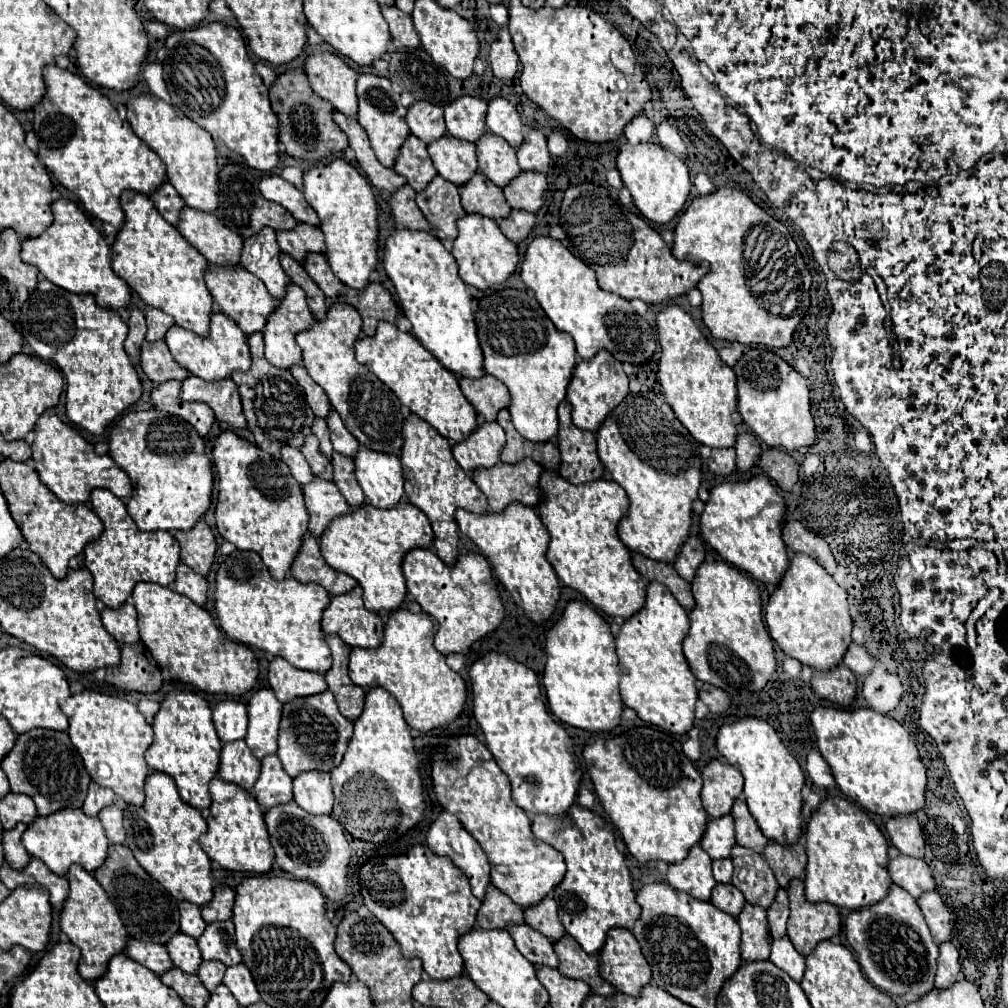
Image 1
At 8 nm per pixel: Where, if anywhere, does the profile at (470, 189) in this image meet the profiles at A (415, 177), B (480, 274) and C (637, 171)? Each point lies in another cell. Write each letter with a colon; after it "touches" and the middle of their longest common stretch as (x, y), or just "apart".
A: apart
B: touches (481, 214)
C: apart

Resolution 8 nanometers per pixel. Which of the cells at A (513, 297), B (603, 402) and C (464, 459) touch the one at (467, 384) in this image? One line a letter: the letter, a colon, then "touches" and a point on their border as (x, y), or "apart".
A: touches (503, 384)
B: apart
C: touches (488, 420)

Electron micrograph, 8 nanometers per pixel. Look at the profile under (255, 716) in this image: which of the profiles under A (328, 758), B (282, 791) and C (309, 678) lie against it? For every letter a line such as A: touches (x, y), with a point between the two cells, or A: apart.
A: touches (278, 729)
B: touches (268, 754)
C: touches (275, 695)

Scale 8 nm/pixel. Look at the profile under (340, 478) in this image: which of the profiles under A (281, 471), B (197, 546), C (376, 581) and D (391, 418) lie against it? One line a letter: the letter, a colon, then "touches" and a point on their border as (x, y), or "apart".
A: apart
B: apart
C: touches (359, 505)
D: apart

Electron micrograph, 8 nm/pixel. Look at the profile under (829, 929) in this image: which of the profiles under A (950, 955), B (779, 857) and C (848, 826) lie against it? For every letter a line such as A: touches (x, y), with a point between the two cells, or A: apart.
A: apart
B: touches (794, 878)
C: touches (817, 901)

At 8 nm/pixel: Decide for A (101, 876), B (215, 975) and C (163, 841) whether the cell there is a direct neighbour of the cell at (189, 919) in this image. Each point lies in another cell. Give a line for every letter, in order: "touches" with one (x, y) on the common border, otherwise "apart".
A: touches (179, 915)
B: apart
C: touches (190, 902)

